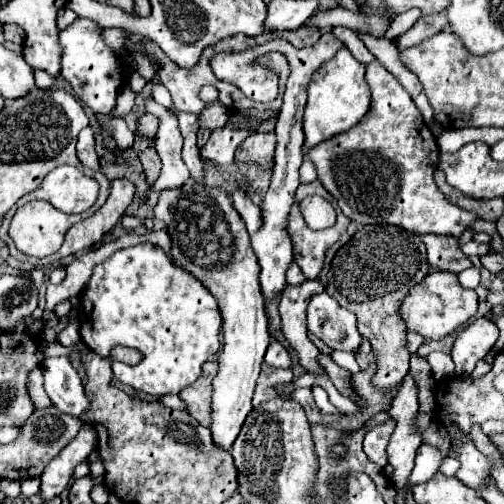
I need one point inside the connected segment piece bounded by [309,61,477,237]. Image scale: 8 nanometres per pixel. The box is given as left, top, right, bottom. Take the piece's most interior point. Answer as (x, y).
(381, 172)

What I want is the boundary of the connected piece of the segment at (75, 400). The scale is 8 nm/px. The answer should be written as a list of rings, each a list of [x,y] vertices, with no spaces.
[[[69,357],[45,359],[41,371],[45,379],[45,391],[59,411],[81,417],[89,409],[81,377],[71,367]]]

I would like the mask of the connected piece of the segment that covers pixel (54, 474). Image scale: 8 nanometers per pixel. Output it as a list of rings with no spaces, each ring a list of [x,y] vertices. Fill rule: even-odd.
[[[83,425],[79,429],[79,433],[75,435],[75,439],[71,443],[67,443],[67,447],[63,447],[63,451],[55,459],[51,459],[47,463],[47,467],[43,469],[41,495],[45,501],[61,495],[65,491],[65,487],[71,481],[73,469],[79,463],[83,463],[93,449],[95,449],[95,431],[93,431],[93,427]]]

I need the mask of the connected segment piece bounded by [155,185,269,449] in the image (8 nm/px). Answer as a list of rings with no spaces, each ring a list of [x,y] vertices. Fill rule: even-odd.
[[[183,185],[181,189],[163,191],[159,197],[159,203],[155,207],[155,217],[167,223],[167,231],[173,239],[173,259],[183,269],[193,273],[219,301],[219,311],[223,315],[223,349],[219,353],[219,373],[213,379],[213,423],[211,433],[219,447],[231,447],[237,439],[245,417],[249,415],[251,397],[255,391],[255,381],[261,371],[263,355],[269,345],[269,319],[265,315],[265,301],[259,289],[259,265],[255,259],[255,253],[251,249],[249,233],[245,229],[243,219],[233,209],[229,195],[223,189],[217,187],[205,187],[205,185]]]

